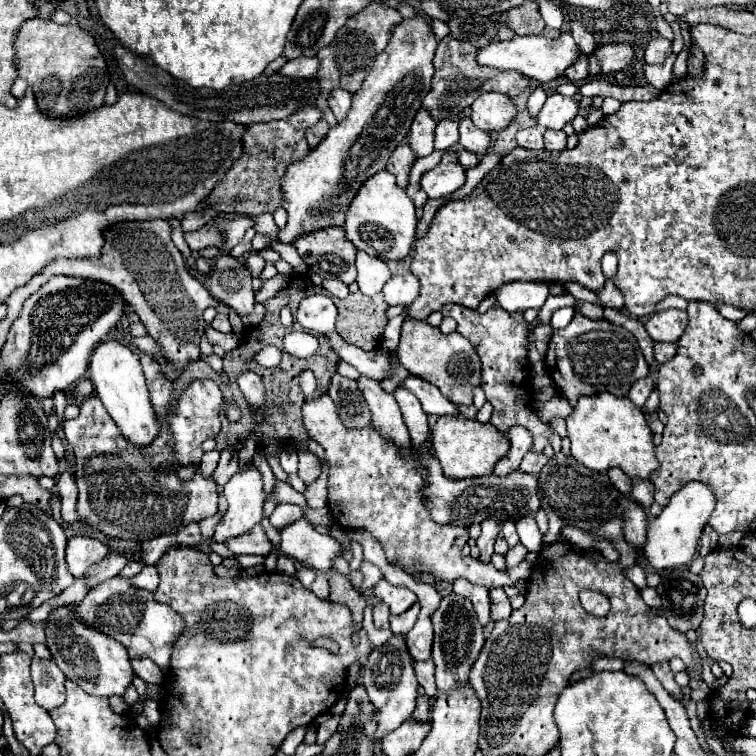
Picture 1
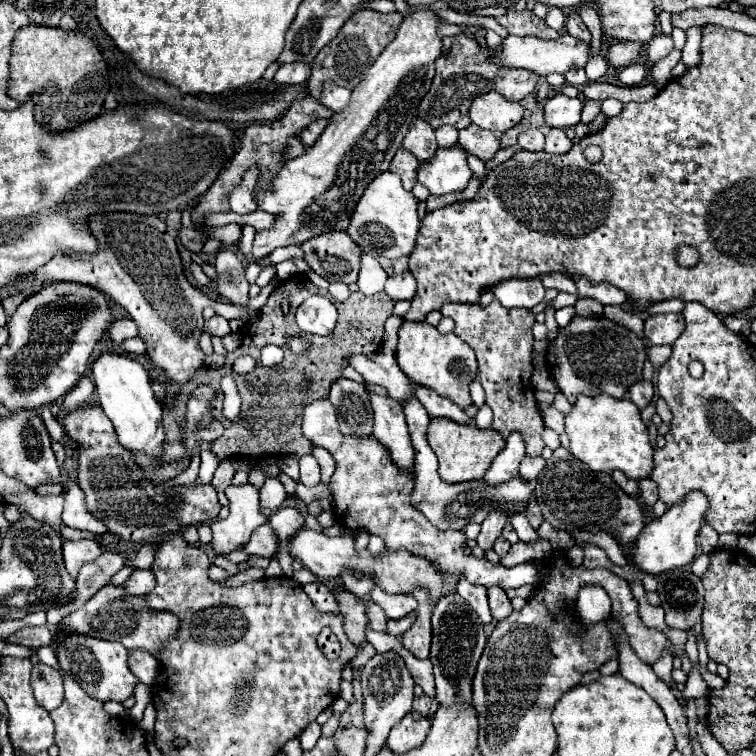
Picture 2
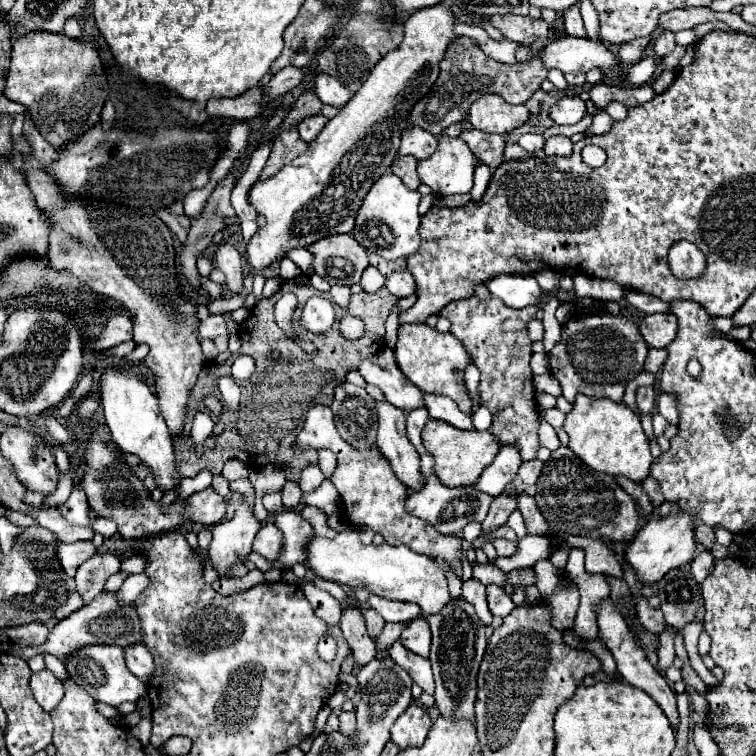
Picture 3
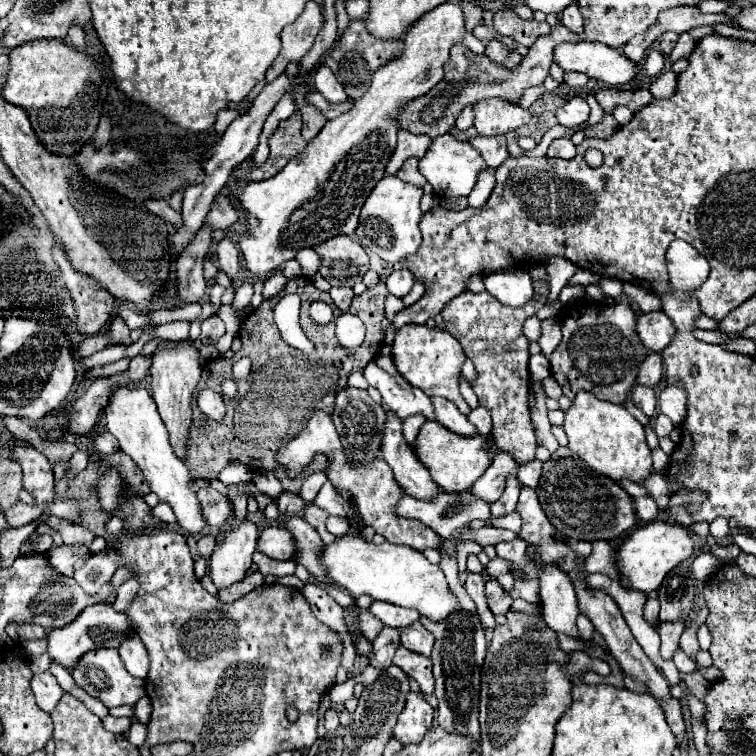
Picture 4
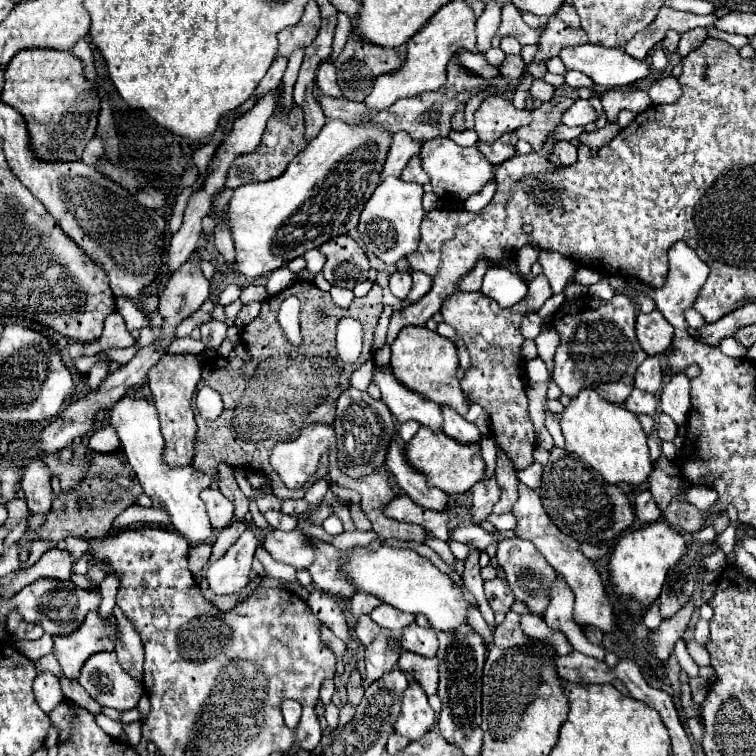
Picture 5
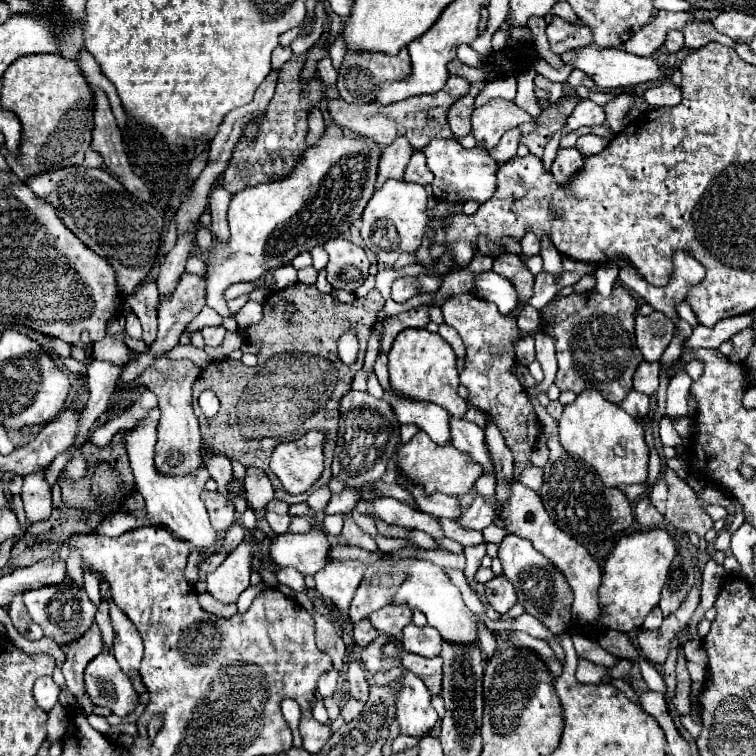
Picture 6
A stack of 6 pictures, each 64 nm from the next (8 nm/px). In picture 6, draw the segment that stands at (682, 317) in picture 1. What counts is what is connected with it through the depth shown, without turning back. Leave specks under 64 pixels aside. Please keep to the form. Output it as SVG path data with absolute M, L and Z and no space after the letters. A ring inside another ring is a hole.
M652 312L650 316L636 316L636 344L648 362L660 360L674 334L674 324L660 312Z

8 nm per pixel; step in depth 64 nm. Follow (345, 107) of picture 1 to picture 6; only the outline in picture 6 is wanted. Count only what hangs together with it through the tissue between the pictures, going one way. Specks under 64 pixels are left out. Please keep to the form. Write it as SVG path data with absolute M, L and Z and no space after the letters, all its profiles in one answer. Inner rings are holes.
M328 56L322 58L322 60L318 62L318 80L322 82L322 86L324 86L324 88L334 88L334 86L336 86L336 78L338 78L338 72L336 72L336 68L332 66L330 58L328 58Z

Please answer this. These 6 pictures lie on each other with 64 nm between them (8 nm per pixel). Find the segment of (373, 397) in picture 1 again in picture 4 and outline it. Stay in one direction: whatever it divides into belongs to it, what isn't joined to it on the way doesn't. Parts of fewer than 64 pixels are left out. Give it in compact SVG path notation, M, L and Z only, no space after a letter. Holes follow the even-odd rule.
M386 410L386 426L382 436L382 458L394 472L394 478L404 488L406 494L414 498L432 498L438 490L430 472L418 464L418 456L414 448L402 436L402 420L392 412Z

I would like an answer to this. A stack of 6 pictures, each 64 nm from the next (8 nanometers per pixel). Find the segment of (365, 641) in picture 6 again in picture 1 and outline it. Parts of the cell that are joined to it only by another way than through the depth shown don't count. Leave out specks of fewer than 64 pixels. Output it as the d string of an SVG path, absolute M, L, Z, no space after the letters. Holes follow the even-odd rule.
M374 600L374 624L376 628L390 628L390 608L382 600Z

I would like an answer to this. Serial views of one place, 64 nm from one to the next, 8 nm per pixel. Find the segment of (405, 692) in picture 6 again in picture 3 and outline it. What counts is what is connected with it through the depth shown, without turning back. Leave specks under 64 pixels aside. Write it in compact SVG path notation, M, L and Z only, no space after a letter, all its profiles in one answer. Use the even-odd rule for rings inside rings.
M410 704L410 708L394 722L392 732L390 732L390 740L400 750L416 748L416 746L424 744L430 726L432 726L432 722L430 722L428 710L422 706Z

